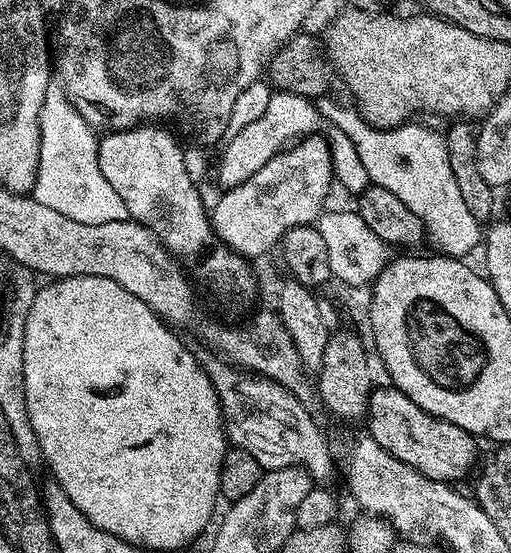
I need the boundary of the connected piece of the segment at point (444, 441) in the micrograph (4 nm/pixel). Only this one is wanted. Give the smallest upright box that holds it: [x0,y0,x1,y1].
[367,386,478,482]

